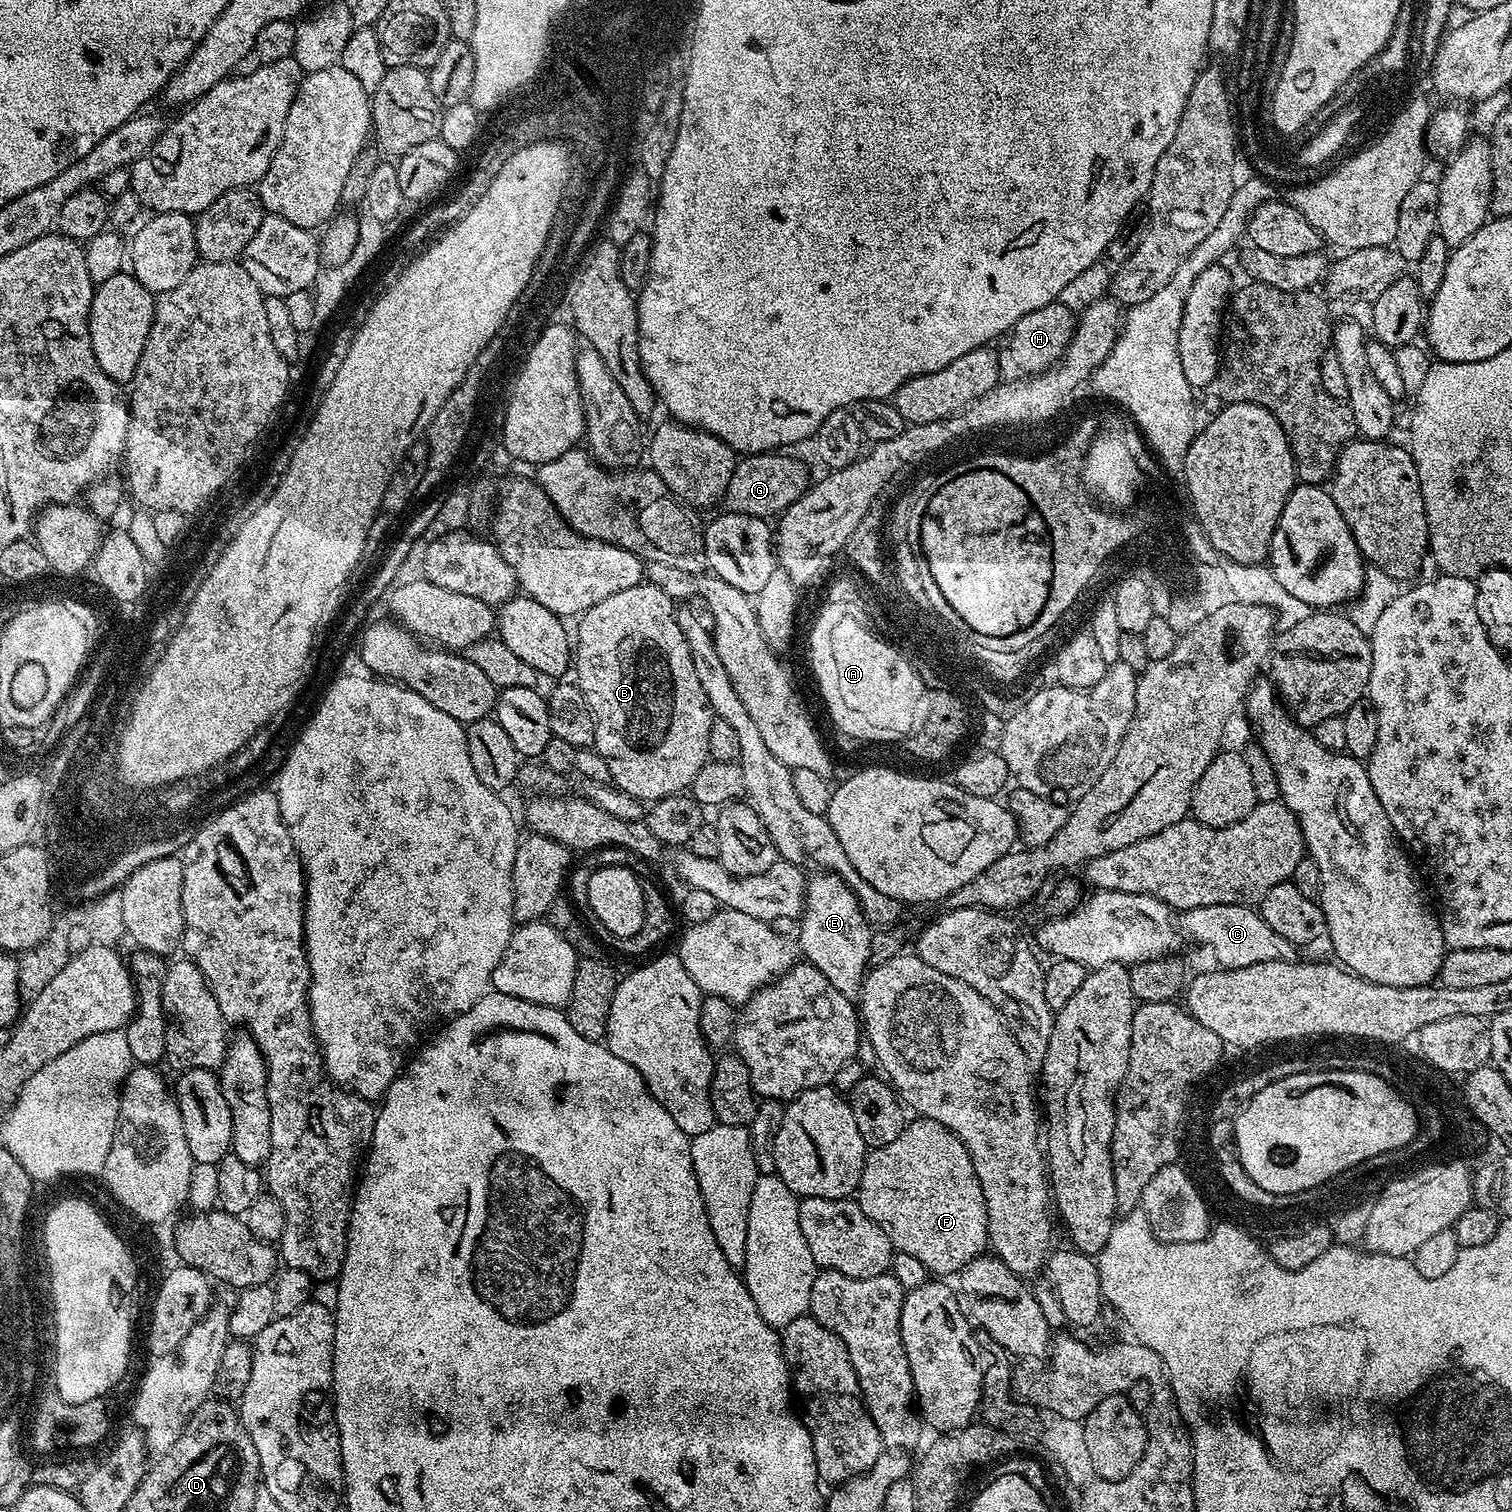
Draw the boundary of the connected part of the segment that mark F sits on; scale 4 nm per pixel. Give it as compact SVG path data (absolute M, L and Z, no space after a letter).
M925 1116L912 1119L905 1123L902 1134L898 1134L894 1142L871 1149L865 1155L860 1186L854 1193L854 1199L866 1218L878 1222L878 1226L886 1230L896 1252L918 1258L933 1277L952 1278L990 1244L988 1207L982 1194L982 1182L966 1146L951 1130L942 1126L942 1122L934 1122Z

